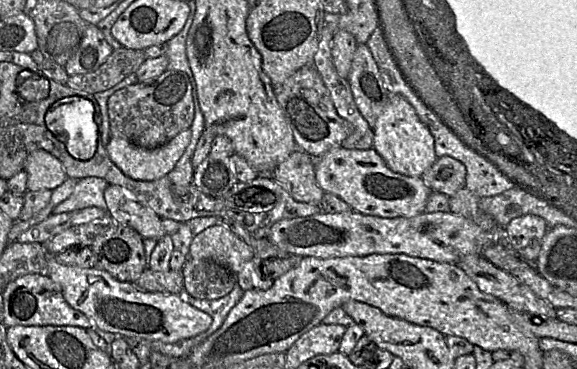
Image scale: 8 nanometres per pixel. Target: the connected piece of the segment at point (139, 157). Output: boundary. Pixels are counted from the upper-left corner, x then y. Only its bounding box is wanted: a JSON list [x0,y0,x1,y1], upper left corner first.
[106,128,191,181]

